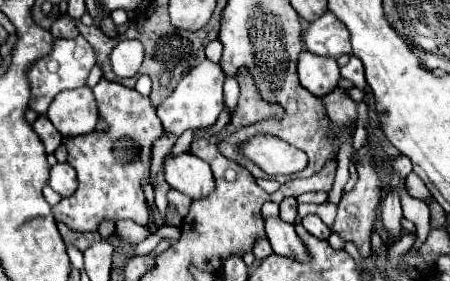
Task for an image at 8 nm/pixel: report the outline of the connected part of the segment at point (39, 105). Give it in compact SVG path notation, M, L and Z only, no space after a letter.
M78 35L76 39L54 39L52 51L48 55L40 57L38 61L34 61L26 71L26 77L30 81L30 89L32 89L32 97L30 97L28 107L32 111L36 111L38 115L44 115L48 111L52 99L56 97L56 93L60 93L64 89L76 89L86 83L86 77L88 77L90 69L94 67L94 63L96 63L94 51L86 43L86 39L82 39L82 35Z

